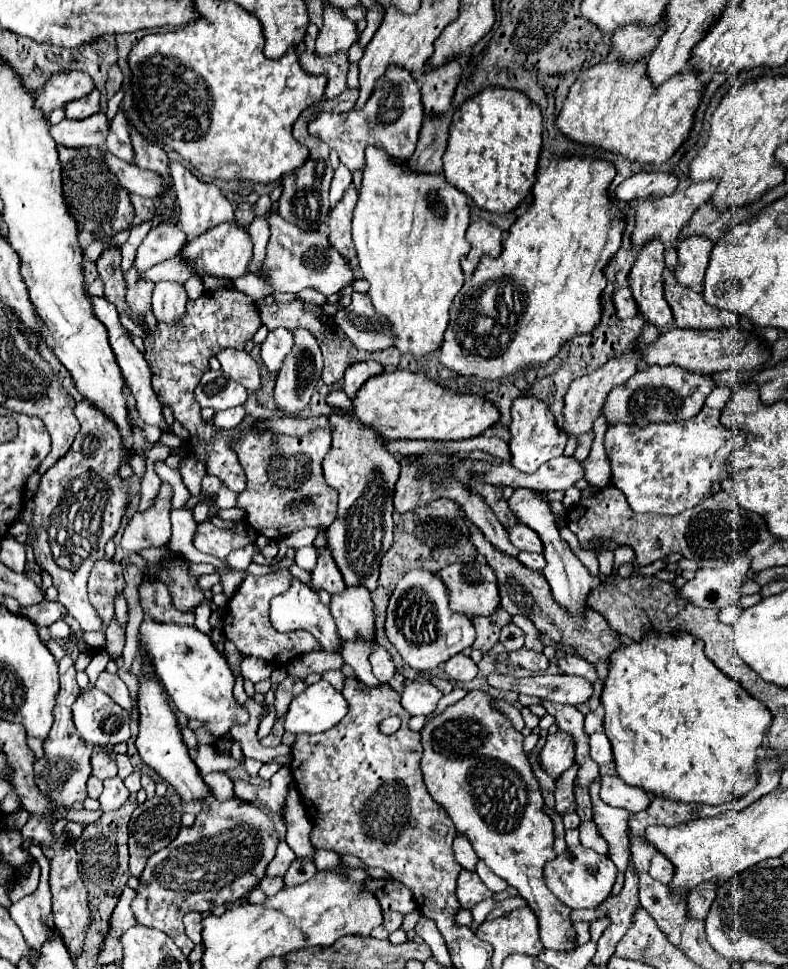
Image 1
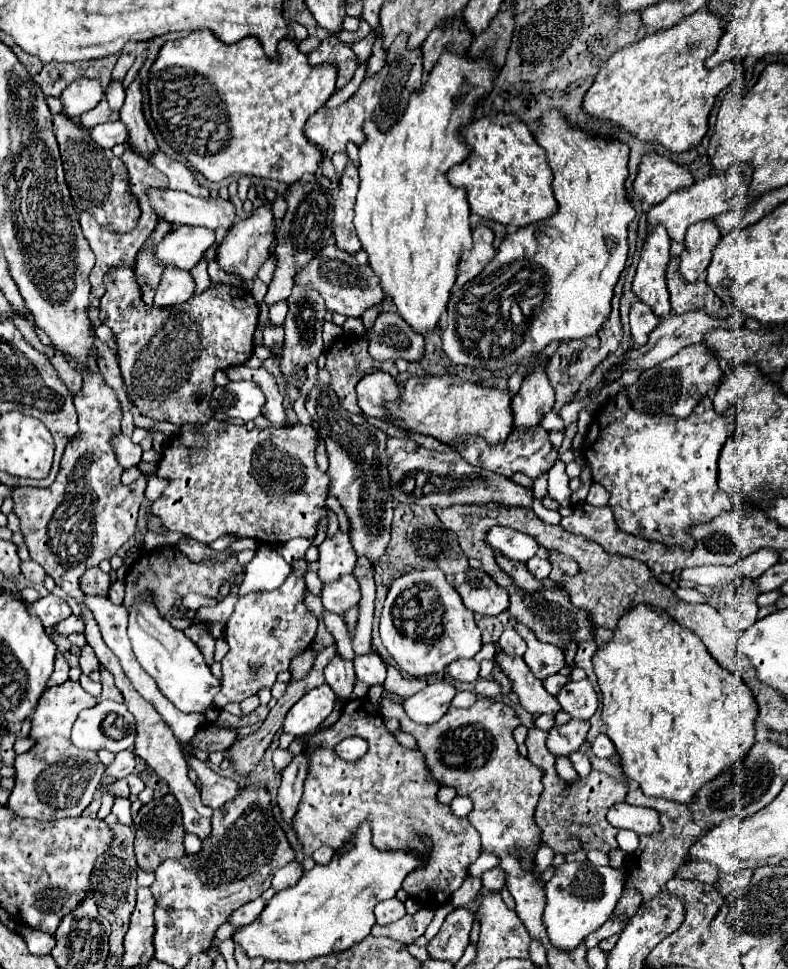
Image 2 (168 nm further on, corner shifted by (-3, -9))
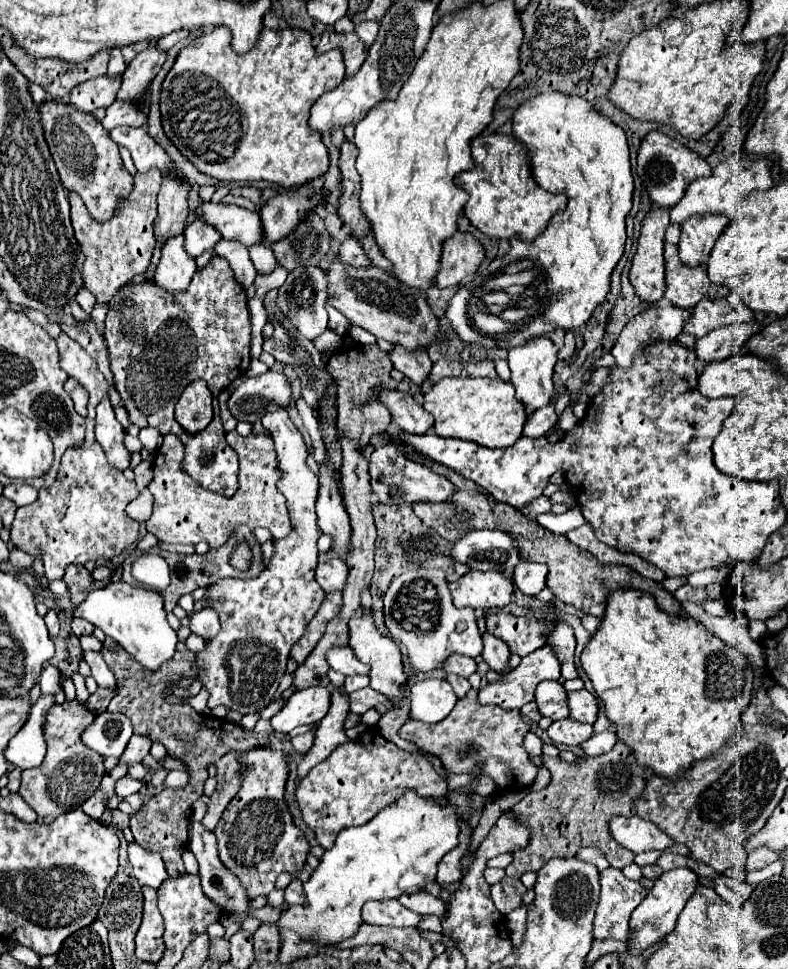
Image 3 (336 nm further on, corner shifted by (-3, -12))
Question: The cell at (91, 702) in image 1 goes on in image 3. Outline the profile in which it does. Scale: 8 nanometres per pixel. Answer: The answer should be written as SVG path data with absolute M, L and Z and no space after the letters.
M100 713L84 731L82 741L102 757L120 757L132 737L132 723L120 713Z

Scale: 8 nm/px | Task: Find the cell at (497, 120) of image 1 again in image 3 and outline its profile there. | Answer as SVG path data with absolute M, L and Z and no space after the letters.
M482 133L472 139L474 167L460 173L454 183L468 191L470 199L464 205L464 215L480 233L490 239L518 237L526 243L534 241L556 211L562 211L566 197L562 193L548 193L538 187L530 173L530 163L524 147L510 135Z

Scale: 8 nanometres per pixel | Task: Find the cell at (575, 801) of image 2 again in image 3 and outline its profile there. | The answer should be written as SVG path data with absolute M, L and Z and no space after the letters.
M618 741L612 751L598 755L598 757L578 757L574 763L566 763L560 757L546 757L542 755L542 761L546 769L550 771L552 779L546 789L540 791L528 791L528 795L514 807L516 815L522 815L524 823L532 829L532 837L526 849L514 851L514 861L506 867L506 875L510 877L522 877L526 871L538 871L548 859L552 857L574 857L580 847L596 847L604 853L604 857L610 861L612 867L624 869L634 861L634 853L624 849L610 833L608 833L608 821L616 815L632 817L636 815L636 809L632 801L640 797L644 785L646 785L646 769L636 761L632 749Z

